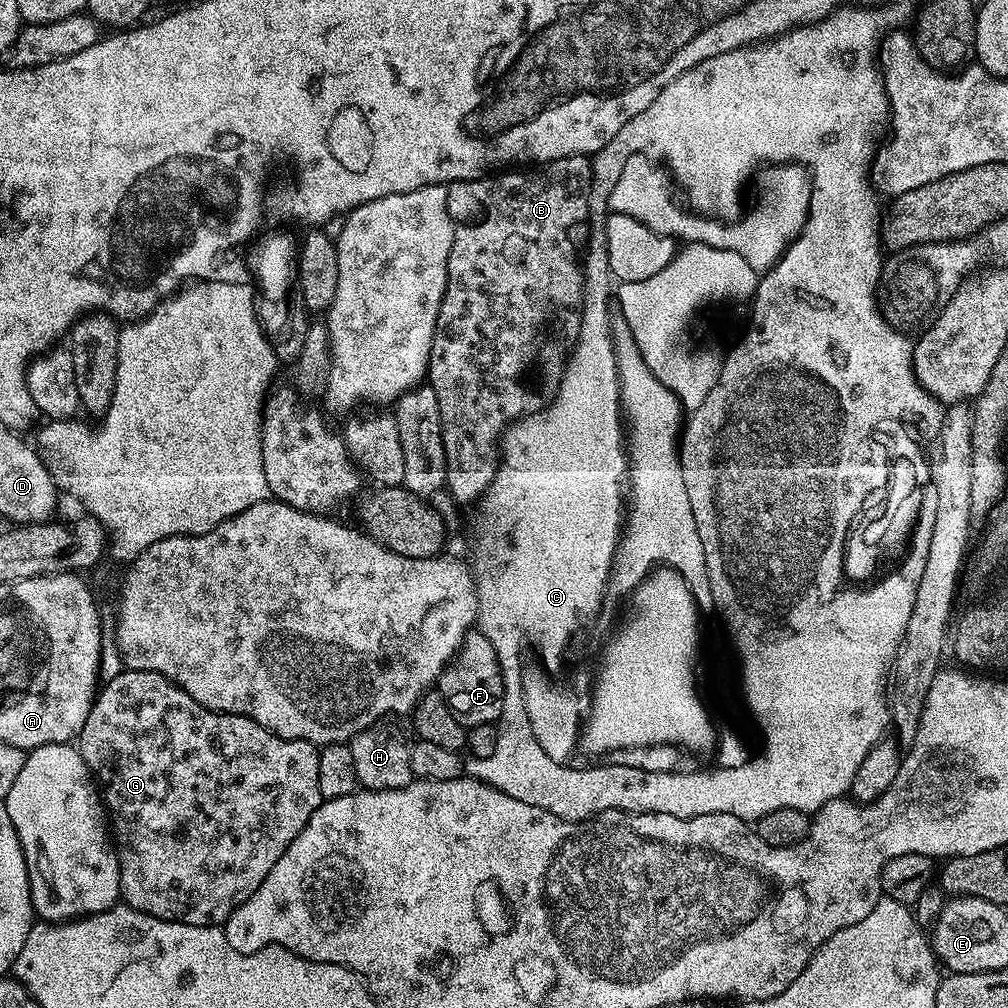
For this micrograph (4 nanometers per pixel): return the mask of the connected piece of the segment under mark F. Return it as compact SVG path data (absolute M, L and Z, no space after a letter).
M473 630L464 638L459 652L445 668L438 681L438 691L458 723L465 729L483 724L496 724L504 715L504 683L498 654L484 635Z

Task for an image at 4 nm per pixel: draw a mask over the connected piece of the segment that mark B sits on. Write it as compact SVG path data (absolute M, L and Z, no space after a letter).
M587 155L567 156L566 158L552 160L549 164L537 167L535 170L508 170L495 178L455 180L453 184L447 185L447 189L446 206L454 226L454 242L448 259L448 281L438 310L434 342L430 346L430 362L428 363L426 383L429 384L434 390L435 396L438 397L442 442L446 450L446 478L444 479L446 492L449 492L460 504L473 503L472 505L475 505L494 482L494 474L500 464L498 441L501 439L504 429L509 424L514 424L516 421L524 419L525 416L533 416L535 412L543 412L551 404L560 388L560 379L564 377L566 361L576 345L576 340L582 333L581 309L579 307L577 309L555 308L552 305L552 299L559 292L566 291L572 284L573 302L583 305L586 300L584 295L584 274L583 271L578 269L582 264L581 253L585 251L585 249L583 250L584 243L589 243L590 240L592 160Z

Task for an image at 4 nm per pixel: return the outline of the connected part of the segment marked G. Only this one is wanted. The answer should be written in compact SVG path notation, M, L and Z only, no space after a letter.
M125 670L117 674L113 680L107 681L99 689L92 702L92 709L82 726L78 737L78 747L86 762L88 771L98 781L103 803L110 813L110 832L114 837L114 851L120 859L120 894L123 903L129 908L150 914L159 920L173 920L179 924L210 927L227 925L230 914L262 882L266 882L266 874L274 870L274 862L286 854L286 846L298 838L298 834L310 822L310 814L318 810L322 802L318 790L318 758L320 748L305 740L287 740L268 732L258 722L245 716L232 716L228 712L215 712L190 698L186 690L182 690L173 680L167 680L157 672L134 672Z

